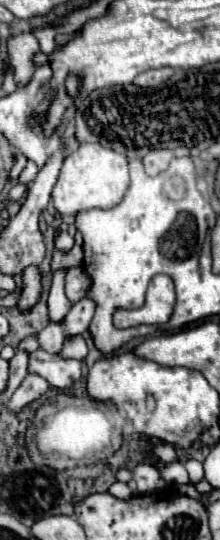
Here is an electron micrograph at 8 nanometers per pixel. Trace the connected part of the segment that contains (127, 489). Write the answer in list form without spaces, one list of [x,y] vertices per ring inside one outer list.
[[[114,482],[108,492],[110,492],[112,496],[116,496],[116,498],[132,498],[132,496],[136,494],[134,486],[132,486],[132,484],[124,484],[124,482]]]

